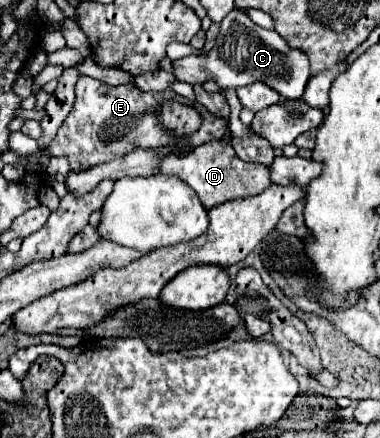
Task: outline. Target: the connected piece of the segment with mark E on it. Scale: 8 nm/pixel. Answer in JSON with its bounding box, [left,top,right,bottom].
[51,76,227,172]

